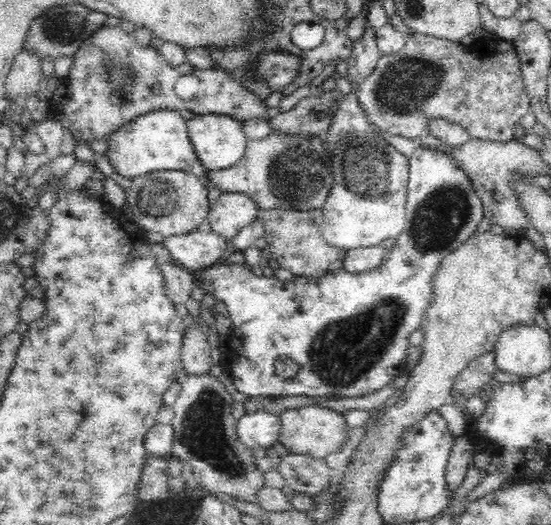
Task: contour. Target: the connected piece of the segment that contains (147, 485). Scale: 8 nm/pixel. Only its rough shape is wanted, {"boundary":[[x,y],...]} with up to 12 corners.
{"boundary":[[148,456],[139,501],[169,495],[169,457]]}

